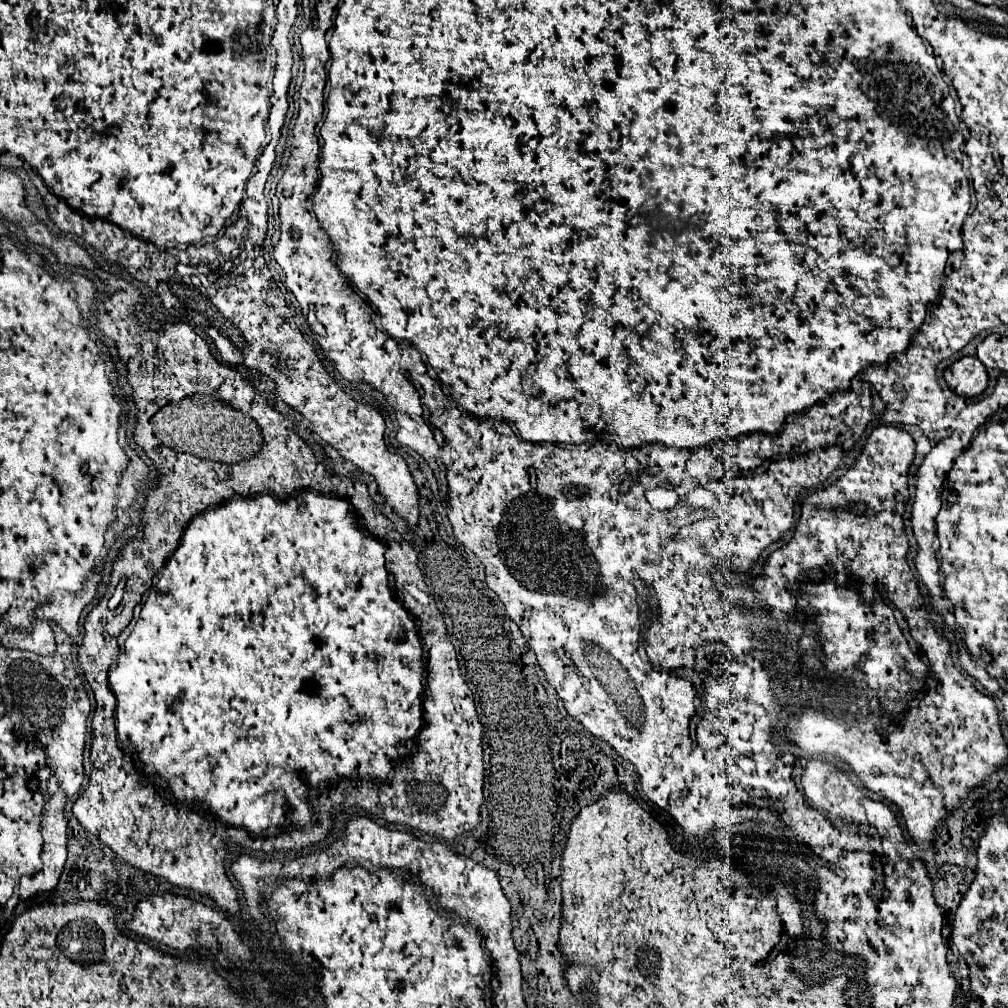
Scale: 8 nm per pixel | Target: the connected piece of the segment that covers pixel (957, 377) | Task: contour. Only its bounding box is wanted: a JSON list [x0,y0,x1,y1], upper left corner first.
[944,356,988,396]

